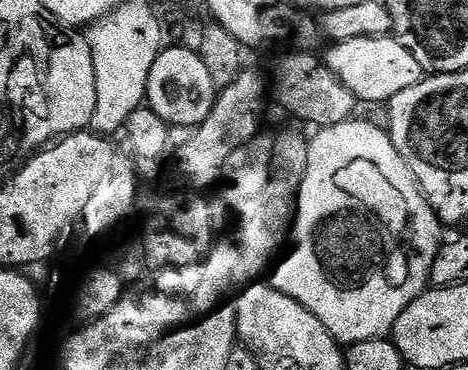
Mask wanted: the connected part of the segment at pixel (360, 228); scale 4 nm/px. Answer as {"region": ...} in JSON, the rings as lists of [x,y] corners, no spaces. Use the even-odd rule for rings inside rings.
{"region":[[[354,118],[339,122],[339,126],[327,126],[314,131],[314,133],[314,136],[311,136],[309,140],[307,170],[303,174],[303,182],[297,199],[297,215],[293,218],[291,243],[288,245],[288,248],[290,247],[289,253],[287,253],[287,248],[284,255],[272,265],[271,283],[275,290],[279,290],[279,294],[287,294],[300,302],[304,308],[311,310],[311,314],[315,314],[315,318],[319,318],[319,322],[323,322],[325,329],[342,346],[348,346],[355,342],[367,342],[371,338],[388,337],[393,331],[399,314],[403,314],[403,310],[407,310],[407,306],[411,306],[411,302],[430,287],[431,266],[435,266],[435,258],[443,243],[443,237],[441,237],[442,222],[433,213],[433,207],[430,206],[425,193],[418,186],[415,174],[411,174],[407,162],[403,162],[403,154],[399,154],[399,150],[395,150],[393,139],[384,127],[376,128],[369,120]]]}

